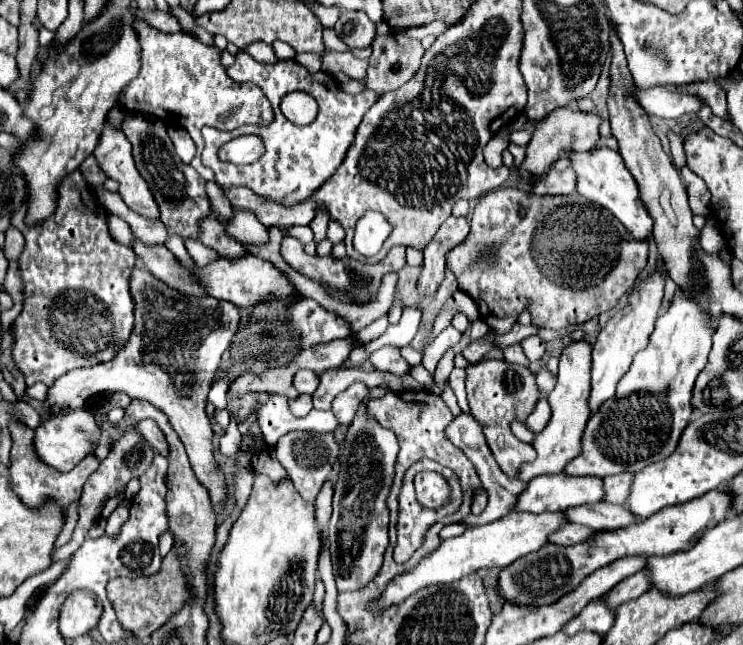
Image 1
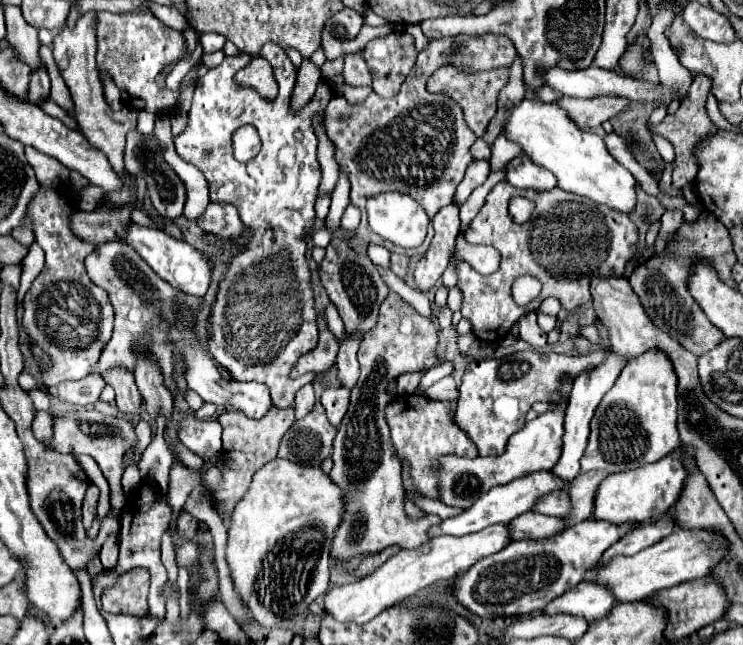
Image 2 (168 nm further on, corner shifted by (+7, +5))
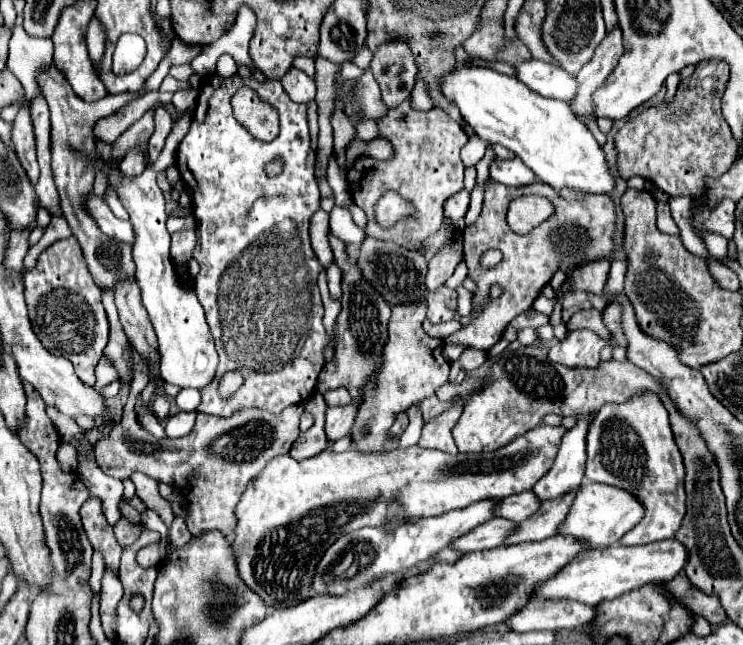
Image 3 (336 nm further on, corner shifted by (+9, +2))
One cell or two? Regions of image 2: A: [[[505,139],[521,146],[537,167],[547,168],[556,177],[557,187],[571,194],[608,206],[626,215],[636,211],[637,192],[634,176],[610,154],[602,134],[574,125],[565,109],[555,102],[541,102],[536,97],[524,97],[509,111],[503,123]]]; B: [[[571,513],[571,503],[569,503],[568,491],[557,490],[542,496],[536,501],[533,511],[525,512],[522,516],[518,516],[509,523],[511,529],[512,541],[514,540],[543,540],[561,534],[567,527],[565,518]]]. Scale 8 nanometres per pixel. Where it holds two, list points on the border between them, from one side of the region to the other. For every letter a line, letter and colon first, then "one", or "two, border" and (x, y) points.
A: one
B: two, border (533, 511), (549, 515), (564, 518)

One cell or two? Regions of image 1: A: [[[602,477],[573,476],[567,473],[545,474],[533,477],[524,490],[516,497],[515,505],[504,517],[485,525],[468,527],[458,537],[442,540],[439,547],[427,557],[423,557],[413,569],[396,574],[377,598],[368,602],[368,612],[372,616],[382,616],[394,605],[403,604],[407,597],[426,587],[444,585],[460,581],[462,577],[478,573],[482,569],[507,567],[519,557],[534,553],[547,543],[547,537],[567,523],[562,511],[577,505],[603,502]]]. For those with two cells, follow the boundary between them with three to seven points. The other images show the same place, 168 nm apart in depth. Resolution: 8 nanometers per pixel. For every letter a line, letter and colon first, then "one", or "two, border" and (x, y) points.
A: two, border (509, 511), (540, 513), (559, 510), (561, 512)

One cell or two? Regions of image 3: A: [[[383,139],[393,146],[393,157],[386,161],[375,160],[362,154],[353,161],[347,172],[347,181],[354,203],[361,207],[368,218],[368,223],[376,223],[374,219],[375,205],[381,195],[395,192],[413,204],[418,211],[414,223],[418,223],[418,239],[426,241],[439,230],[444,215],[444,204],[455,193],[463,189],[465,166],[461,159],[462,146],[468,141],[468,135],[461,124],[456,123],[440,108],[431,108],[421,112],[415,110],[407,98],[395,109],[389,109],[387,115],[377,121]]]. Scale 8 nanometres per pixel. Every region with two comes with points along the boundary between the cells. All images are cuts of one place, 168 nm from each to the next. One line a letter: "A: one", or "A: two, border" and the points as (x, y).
A: one

